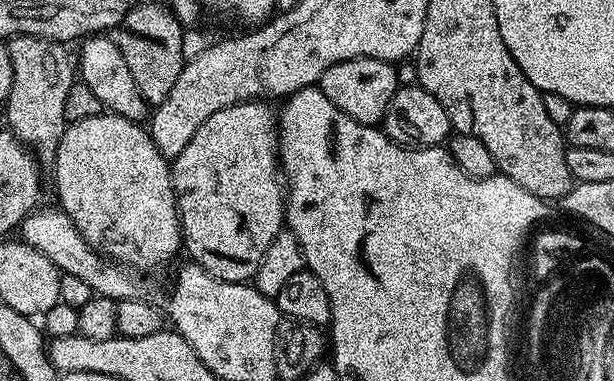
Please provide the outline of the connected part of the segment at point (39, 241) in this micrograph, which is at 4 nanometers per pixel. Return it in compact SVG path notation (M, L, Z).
M60 208L42 209L35 209L33 214L29 214L22 221L21 241L27 242L29 246L36 248L44 256L48 256L48 260L52 260L52 264L57 266L62 274L71 274L78 277L79 280L85 280L88 288L92 288L99 298L121 300L135 297L136 290L130 283L131 271L129 269L118 264L108 264L107 259L98 251L93 250L88 244L88 240L84 240L84 236L76 228L76 224L72 224L72 220L63 210Z

